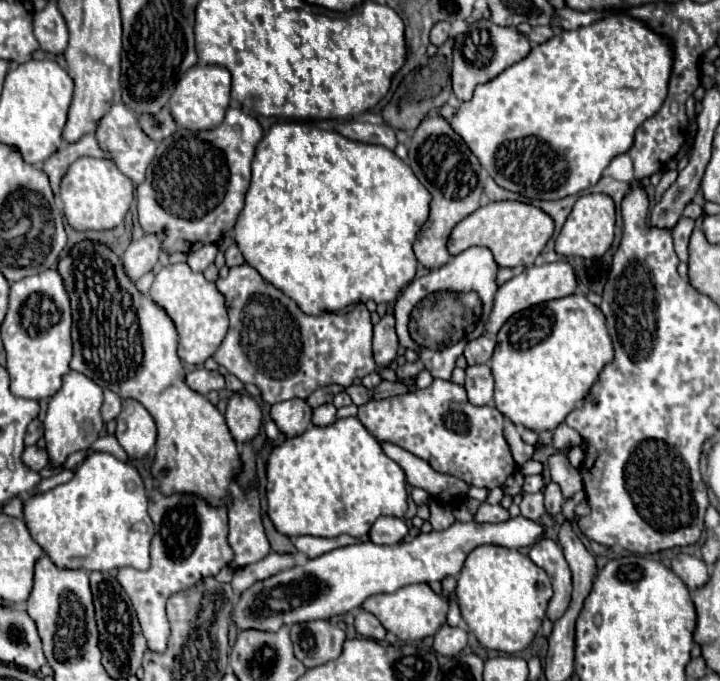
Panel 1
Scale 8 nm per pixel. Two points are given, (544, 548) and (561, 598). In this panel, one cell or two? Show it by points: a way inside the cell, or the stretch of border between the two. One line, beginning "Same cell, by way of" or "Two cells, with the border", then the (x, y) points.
Same cell, by way of (560, 565)

